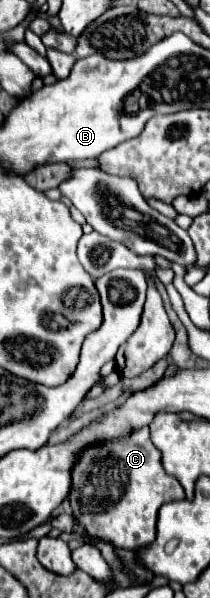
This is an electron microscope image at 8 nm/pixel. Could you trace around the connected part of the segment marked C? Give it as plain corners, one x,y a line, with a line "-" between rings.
138,428
136,432
132,430
120,440
106,440
100,442
98,448
84,448
74,466
72,466
72,486
68,494
68,502
72,506
72,512
80,524
84,524
86,532
90,536
98,536
102,540
112,542
116,548
124,550
136,550
136,546
148,546
154,542
156,536
156,512
162,504
172,502
172,500
182,500
184,490
182,486
164,472
162,468
162,458
156,446
150,442
148,428

